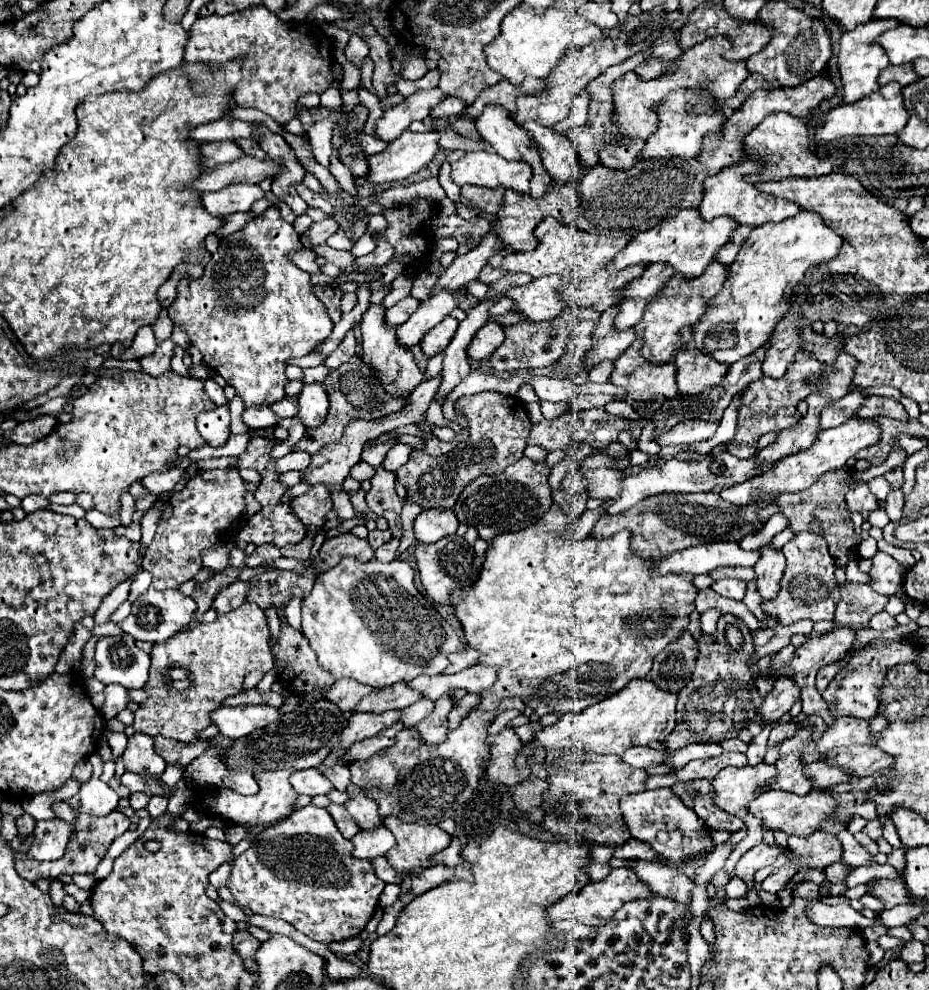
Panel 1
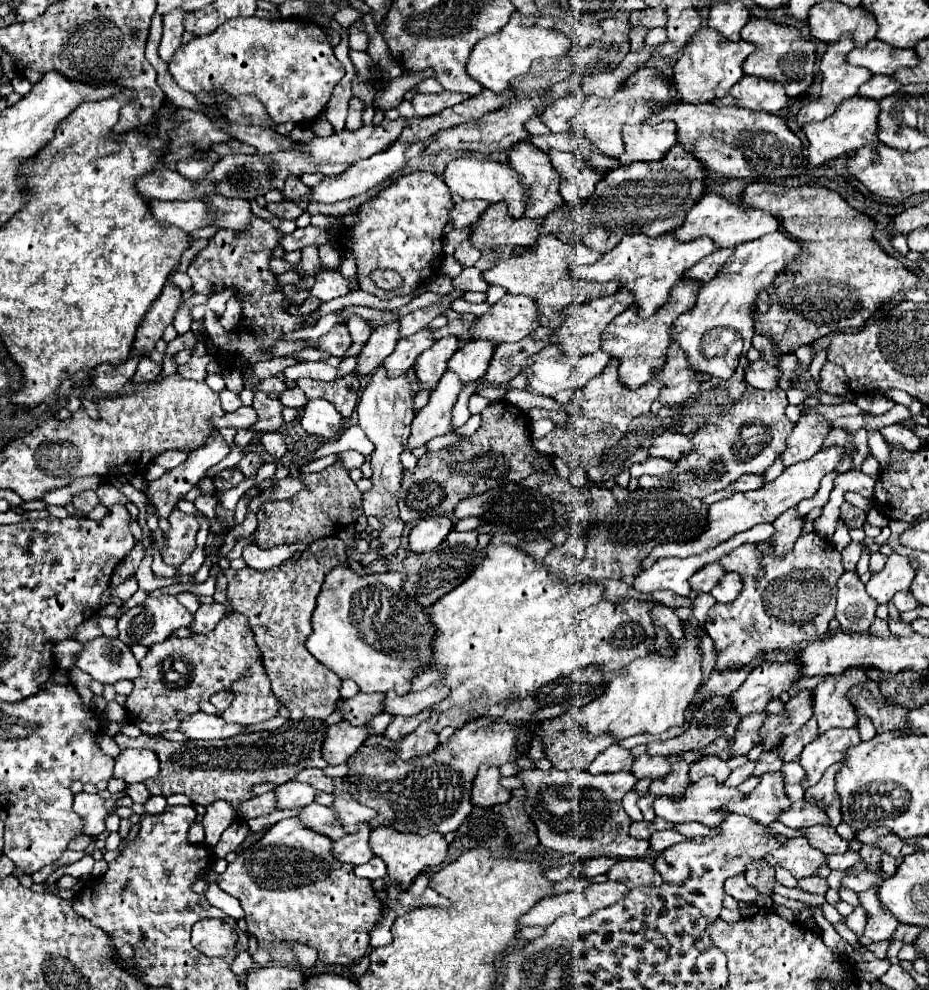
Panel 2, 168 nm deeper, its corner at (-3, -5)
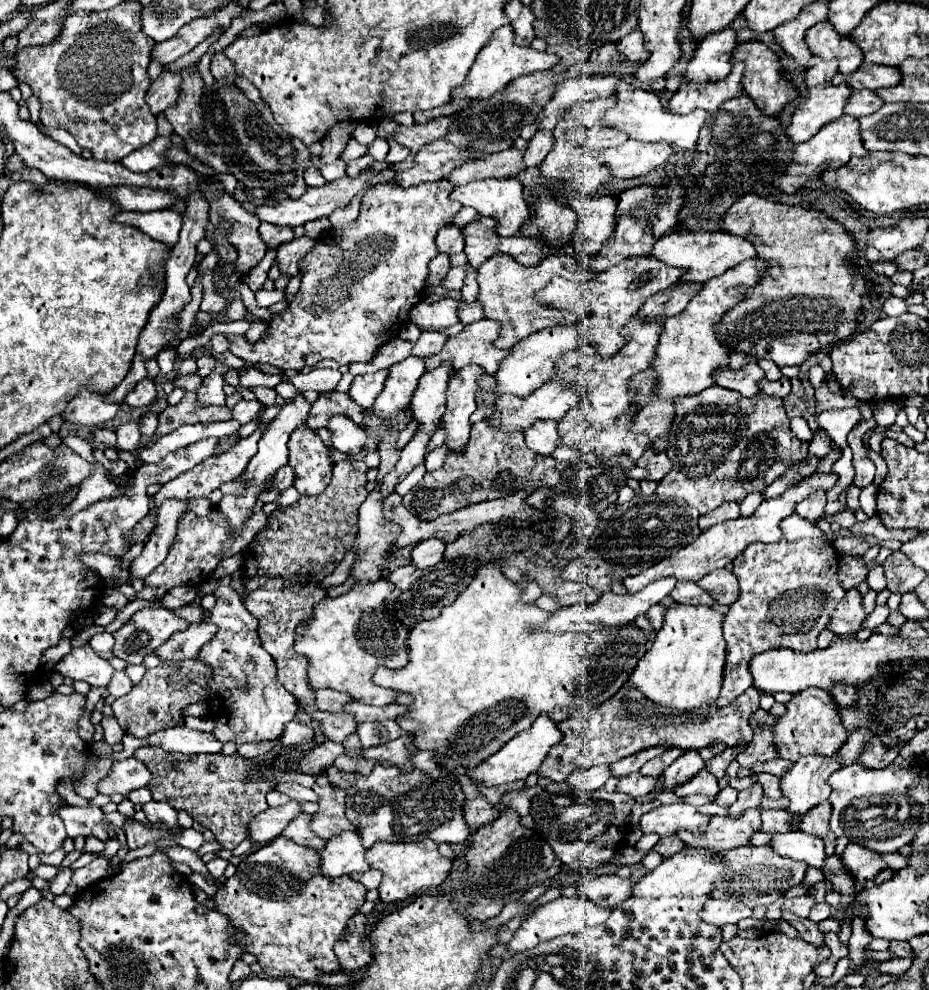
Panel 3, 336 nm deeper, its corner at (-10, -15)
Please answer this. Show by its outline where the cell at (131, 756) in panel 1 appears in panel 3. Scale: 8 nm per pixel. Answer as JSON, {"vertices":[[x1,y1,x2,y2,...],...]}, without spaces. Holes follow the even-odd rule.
{"vertices":[[127,758,121,762,113,764,111,776,107,776,101,784,99,784,99,792,101,794,121,794,127,796,129,792,147,786,153,780,153,772,139,762,137,758]]}

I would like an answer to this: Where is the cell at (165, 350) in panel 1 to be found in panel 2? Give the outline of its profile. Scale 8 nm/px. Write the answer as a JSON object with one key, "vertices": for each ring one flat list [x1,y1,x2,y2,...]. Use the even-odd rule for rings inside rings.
{"vertices":[[142,358,142,362,138,364,138,370,136,370,132,382,134,384,152,382,152,380,156,380,156,376,160,376,160,372,162,372,162,368,156,362,152,362,150,358]]}

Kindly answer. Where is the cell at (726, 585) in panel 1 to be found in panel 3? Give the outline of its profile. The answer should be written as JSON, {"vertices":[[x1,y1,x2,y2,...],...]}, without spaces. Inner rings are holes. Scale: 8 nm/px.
{"vertices":[[727,570,711,572,709,576,701,578,701,588,711,592,719,604,731,606,739,596,739,582,737,578]]}

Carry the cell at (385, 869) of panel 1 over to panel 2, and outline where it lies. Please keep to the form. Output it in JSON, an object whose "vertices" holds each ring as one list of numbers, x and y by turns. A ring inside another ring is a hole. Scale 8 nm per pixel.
{"vertices":[[374,856,370,862,356,866,356,868,354,868,354,874,356,874,356,876,362,876,362,878,368,878,368,880,384,878,384,876,386,876,384,860,380,860,380,858,376,858,376,856]]}

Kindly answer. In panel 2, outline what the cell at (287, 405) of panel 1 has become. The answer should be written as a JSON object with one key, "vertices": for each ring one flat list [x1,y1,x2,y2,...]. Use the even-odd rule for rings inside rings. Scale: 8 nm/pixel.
{"vertices":[[256,392,254,396,254,410,258,414,258,422,254,422,254,426,250,428,252,432,276,432,284,420,282,420,282,402,276,396,264,394,264,392]]}

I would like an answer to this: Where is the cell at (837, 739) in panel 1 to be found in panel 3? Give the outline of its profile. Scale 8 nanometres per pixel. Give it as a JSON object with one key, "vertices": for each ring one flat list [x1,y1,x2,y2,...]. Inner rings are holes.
{"vertices":[[817,754,799,758,781,780,781,790,791,800,789,812,803,816,809,808,827,800,831,794,827,780,837,768,841,768,837,754,825,758]]}

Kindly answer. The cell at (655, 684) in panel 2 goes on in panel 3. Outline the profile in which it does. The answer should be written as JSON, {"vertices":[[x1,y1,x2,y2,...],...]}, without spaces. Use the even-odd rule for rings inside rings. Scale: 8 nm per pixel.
{"vertices":[[707,606,669,608,663,628,657,632,651,648,641,658,627,684,637,688,647,700,665,708,699,708,719,698,725,664,725,640,721,628,723,614]]}

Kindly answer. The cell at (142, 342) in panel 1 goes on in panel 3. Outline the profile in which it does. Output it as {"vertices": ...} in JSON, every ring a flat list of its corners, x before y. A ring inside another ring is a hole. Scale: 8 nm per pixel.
{"vertices":[[83,388,65,408,63,418,67,422,77,422,87,428,95,428,111,420,117,410,121,408,121,402,107,402,107,392,93,392,89,388]]}

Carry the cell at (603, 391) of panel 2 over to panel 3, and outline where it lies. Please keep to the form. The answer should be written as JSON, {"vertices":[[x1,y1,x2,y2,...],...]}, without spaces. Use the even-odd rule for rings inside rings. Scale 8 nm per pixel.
{"vertices":[[575,406,575,408,571,408,565,416,563,416,563,420,559,422,559,434,561,434,561,444,563,446,581,446,581,450,585,450,585,452,593,452,597,458,601,458,601,460,607,460,607,458,611,458,613,454,621,454,621,452,625,452,625,454,629,454,633,460,635,458,639,458,639,456,643,456,643,452,645,452,645,448,647,446,651,446,651,440,645,436,645,434,635,434,635,432,631,432,631,422,633,422,633,414,637,412,637,406,633,406,633,410,627,414,627,416,623,416,623,418,619,418,615,424,611,424,609,428,603,428,603,430,593,430,589,424,587,424,587,420,585,420,585,416,583,416,583,410,579,408,579,406]]}

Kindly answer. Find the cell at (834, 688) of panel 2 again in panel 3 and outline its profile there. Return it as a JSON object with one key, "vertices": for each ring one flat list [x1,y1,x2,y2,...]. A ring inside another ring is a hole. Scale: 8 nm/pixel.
{"vertices":[[807,688,791,698,787,704,787,714,779,718,775,724,775,744,779,748,779,756,797,762,801,756,807,754,835,754,847,740,847,730,841,722,841,712,833,696,821,688]]}

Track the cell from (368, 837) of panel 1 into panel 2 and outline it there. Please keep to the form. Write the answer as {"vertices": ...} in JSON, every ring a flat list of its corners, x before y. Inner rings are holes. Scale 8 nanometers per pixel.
{"vertices":[[360,826,358,832,346,834,346,838,340,838,340,840,332,842,334,858,338,858,340,862,354,864,354,866,366,864,374,856,372,850,370,850,370,844,368,844,368,836,370,836,370,828]]}

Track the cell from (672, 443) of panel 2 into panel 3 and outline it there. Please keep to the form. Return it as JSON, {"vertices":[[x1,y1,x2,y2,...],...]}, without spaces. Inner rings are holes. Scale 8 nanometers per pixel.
{"vertices":[[647,448,643,452,643,456,637,460,637,466,645,468,649,472,647,480,661,480,663,476,667,476,671,472,671,460,667,456,667,452,657,452,655,448]]}

